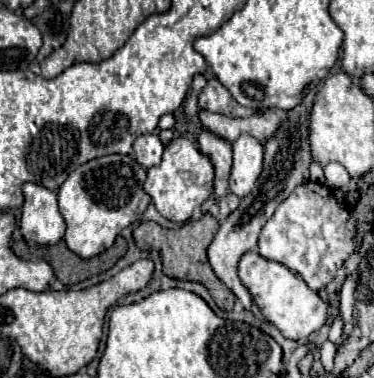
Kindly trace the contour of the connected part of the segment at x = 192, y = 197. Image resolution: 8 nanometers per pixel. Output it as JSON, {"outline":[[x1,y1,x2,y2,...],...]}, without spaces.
{"outline":[[180,137,172,139,164,147,162,163,148,169,148,177,144,181,144,191,152,197,158,213,174,223,184,223,192,217,192,211,200,207,212,195,214,169,210,159,206,159,192,141]]}

